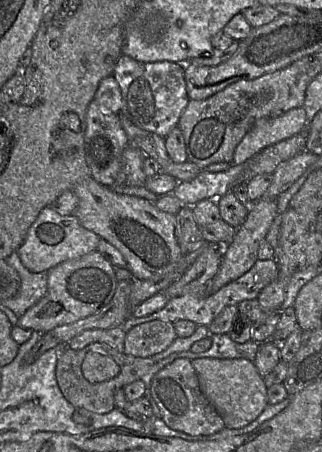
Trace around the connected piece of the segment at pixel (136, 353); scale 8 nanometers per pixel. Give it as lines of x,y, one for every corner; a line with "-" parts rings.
153,320
130,329
125,337
124,353
134,357
153,357
177,338
172,322

